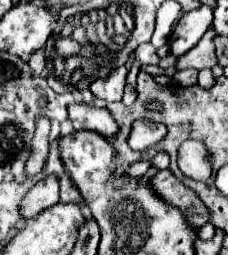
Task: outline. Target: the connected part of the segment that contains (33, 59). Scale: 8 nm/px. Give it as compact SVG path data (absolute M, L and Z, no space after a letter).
M38 50L38 54L32 54L32 56L30 56L30 60L28 60L28 64L30 64L30 70L32 70L32 74L34 74L34 76L36 76L36 74L40 74L40 72L44 70L44 66L46 66L44 50Z

